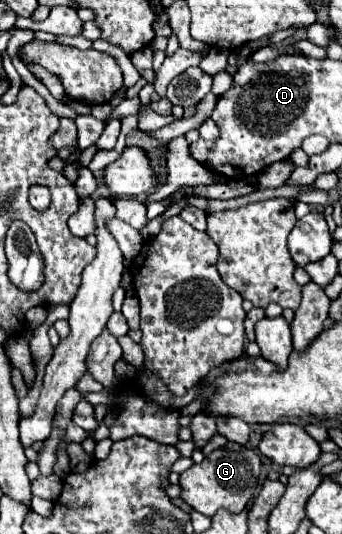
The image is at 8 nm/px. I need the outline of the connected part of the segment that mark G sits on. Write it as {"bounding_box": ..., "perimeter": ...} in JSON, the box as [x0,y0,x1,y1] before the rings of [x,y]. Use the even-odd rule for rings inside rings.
{"bounding_box":[180,443,260,517],"perimeter":[[[226,443],[224,447],[212,451],[204,457],[200,465],[192,465],[188,471],[180,475],[180,499],[188,503],[194,511],[214,517],[218,509],[226,509],[230,513],[240,513],[248,507],[254,491],[258,487],[260,477],[260,457],[238,443]]]}

